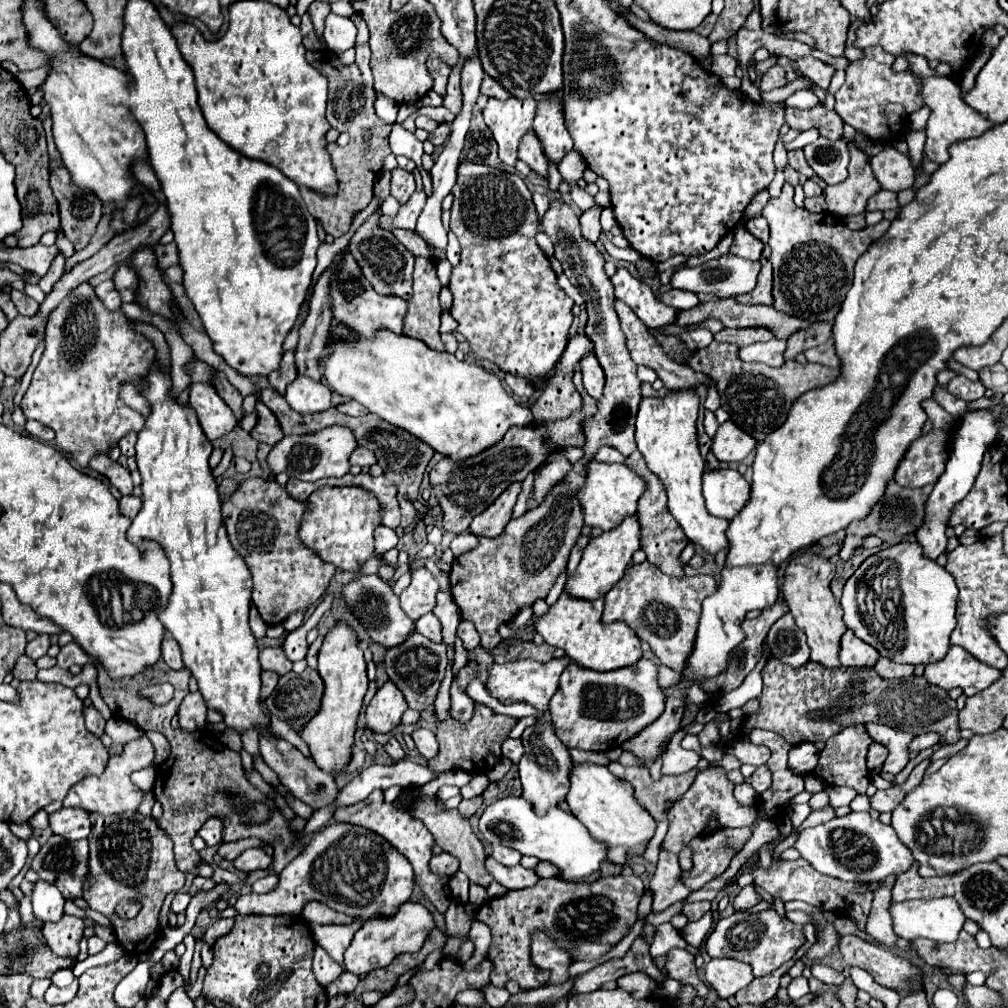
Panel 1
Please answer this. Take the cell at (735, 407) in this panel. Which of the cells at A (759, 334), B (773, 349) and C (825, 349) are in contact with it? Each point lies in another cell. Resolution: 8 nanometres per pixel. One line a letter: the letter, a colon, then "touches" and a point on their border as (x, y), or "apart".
A: touches (727, 342)
B: touches (758, 361)
C: touches (822, 364)

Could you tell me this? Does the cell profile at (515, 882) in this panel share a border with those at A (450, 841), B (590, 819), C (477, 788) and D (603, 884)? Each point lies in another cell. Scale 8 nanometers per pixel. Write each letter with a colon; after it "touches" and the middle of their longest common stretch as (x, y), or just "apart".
A: touches (487, 869)
B: apart
C: apart
D: touches (526, 888)

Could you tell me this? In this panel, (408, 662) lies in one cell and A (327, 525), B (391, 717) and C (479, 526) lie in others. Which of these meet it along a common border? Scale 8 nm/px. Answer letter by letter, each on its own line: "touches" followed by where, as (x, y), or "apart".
A: apart
B: touches (400, 691)
C: apart

